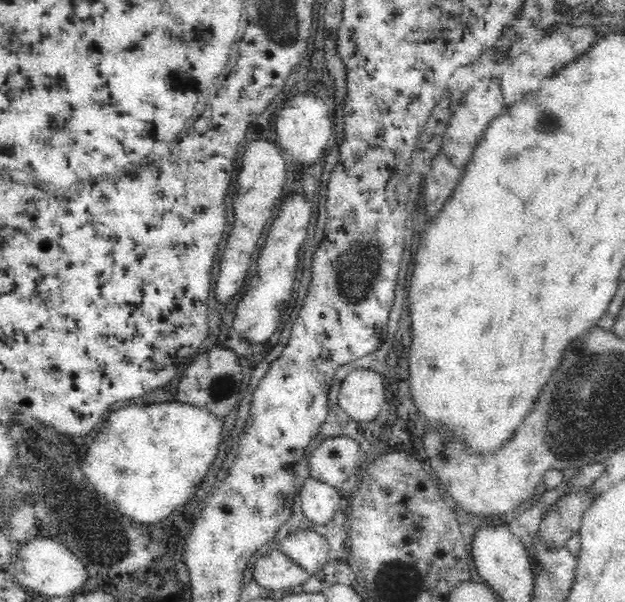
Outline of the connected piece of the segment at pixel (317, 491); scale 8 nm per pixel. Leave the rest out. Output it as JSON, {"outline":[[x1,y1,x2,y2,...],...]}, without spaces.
{"outline":[[310,476,304,480,299,494,302,501,301,508,310,522,315,525,332,521,340,503,339,489]]}

